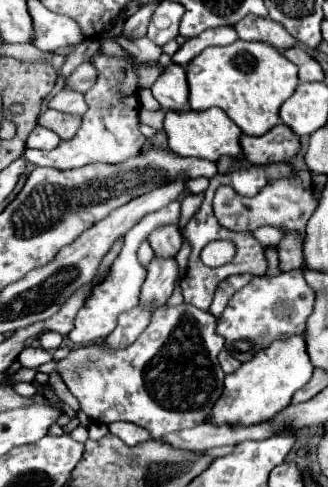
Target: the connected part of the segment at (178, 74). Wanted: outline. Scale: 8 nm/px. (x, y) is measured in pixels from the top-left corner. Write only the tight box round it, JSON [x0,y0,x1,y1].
[152,65,188,111]

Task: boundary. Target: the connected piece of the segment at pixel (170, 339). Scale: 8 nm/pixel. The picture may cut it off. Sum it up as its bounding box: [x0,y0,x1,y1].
[40,303,224,441]

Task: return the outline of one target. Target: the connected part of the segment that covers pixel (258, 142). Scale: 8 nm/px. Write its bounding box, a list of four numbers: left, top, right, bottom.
[240,123,300,165]

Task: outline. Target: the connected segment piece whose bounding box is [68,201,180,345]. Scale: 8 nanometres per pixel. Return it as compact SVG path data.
M173 201L166 207L150 213L136 225L132 227L128 233L126 233L126 241L124 241L124 247L120 251L120 255L116 257L116 261L112 263L110 267L110 273L106 275L104 281L100 281L96 287L94 287L94 293L90 295L90 299L86 301L86 305L78 311L76 315L76 321L74 321L74 329L70 331L68 339L74 343L74 345L86 345L86 343L92 343L96 339L104 339L112 333L112 329L116 327L116 321L118 321L118 315L122 311L128 311L132 309L134 305L138 305L138 299L140 299L140 289L142 289L142 283L144 283L144 277L146 277L146 269L142 267L142 263L138 261L138 245L142 243L142 239L146 239L158 225L170 225L177 224L180 219L180 203Z

